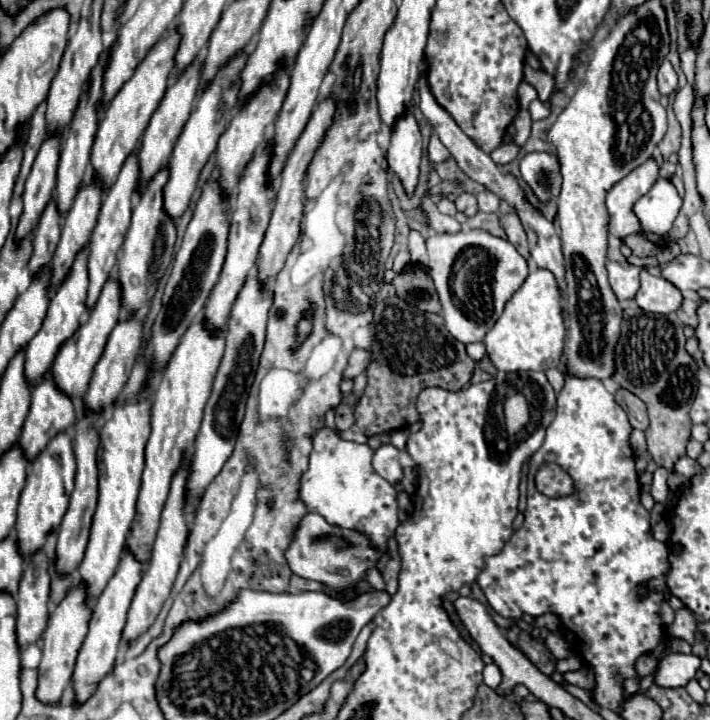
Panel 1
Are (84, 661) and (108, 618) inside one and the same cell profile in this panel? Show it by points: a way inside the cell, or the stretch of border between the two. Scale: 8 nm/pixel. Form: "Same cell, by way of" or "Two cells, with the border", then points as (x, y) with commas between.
Same cell, by way of (95, 639)

